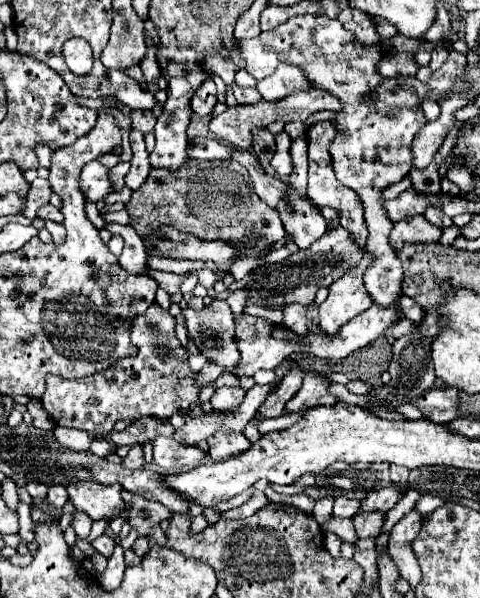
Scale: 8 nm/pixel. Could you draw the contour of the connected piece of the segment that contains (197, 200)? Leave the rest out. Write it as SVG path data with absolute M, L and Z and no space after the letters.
M187 160L179 170L151 170L145 184L127 202L131 226L149 240L159 226L173 226L203 240L255 242L253 250L265 250L285 238L285 228L275 210L253 190L251 178L235 160Z

